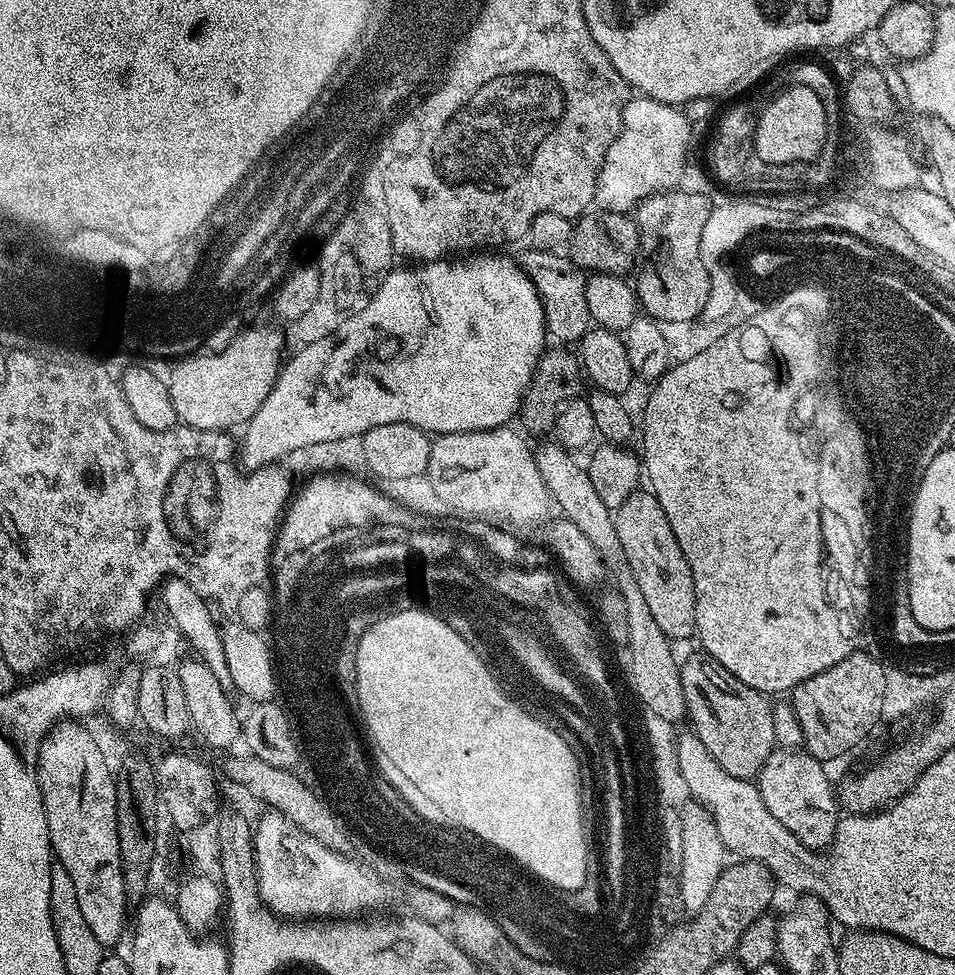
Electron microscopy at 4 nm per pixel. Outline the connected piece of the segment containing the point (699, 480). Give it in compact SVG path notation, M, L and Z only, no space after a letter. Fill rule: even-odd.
M795 292L746 328L738 348L718 342L686 361L673 363L655 381L656 389L644 408L642 472L670 522L670 530L674 530L674 538L678 538L678 546L682 546L682 554L686 554L686 562L690 562L699 647L746 686L765 694L791 693L806 678L842 662L841 656L849 649L839 615L829 610L822 594L819 527L814 520L802 518L806 506L796 506L797 501L816 504L816 476L792 440L797 429L792 424L794 406L788 401L788 388L776 384L776 352L783 360L792 356L792 364L812 356L824 316L828 316L824 295ZM756 332L764 334L764 346L770 348L754 348Z

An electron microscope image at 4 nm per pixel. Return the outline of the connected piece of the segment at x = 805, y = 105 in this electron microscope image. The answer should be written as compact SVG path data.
M788 87L780 93L763 109L759 109L756 117L756 133L752 139L758 143L761 156L766 160L793 160L801 156L812 156L819 148L823 139L823 112L819 100L808 89L796 89L791 92Z

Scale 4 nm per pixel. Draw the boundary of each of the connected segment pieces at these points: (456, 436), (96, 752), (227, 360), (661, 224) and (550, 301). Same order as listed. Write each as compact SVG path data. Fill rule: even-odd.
M512 426L478 430L477 432L446 432L437 435L430 446L430 462L426 481L432 492L448 508L465 512L468 518L495 518L497 521L513 520L516 524L532 524L540 520L550 508L550 497L542 482L542 474L536 465L533 449L523 440L525 437ZM478 496L501 496L499 500L478 500Z
M72 718L61 719L45 736L40 744L40 753L36 755L36 777L42 790L42 802L46 806L46 826L50 826L50 842L52 843L52 854L55 863L70 874L70 879L74 882L74 891L78 893L78 906L82 909L90 930L94 933L94 938L105 946L116 944L120 940L120 935L124 932L124 923L130 920L130 905L124 894L124 875L122 874L122 862L120 861L120 851L118 850L118 814L116 813L116 782L113 773L108 773L108 764L104 761L104 752L100 749L100 744L83 728L83 723Z
M260 327L243 331L217 357L207 359L200 354L189 354L175 361L166 383L181 425L215 432L239 429L266 402L266 394L270 394L280 375L286 353L283 334L276 328Z
M681 188L668 189L647 196L638 203L634 219L639 227L640 246L650 262L638 276L637 293L648 305L652 319L662 324L698 320L701 309L712 293L712 283L701 258L701 236L710 218L714 202L704 193L690 193Z
M532 248L524 257L519 257L518 263L524 269L525 274L530 278L530 282L536 288L536 293L540 295L540 300L544 304L544 326L549 337L553 341L568 342L572 340L578 342L593 327L590 306L586 306L586 279L585 273L576 265L571 258L560 252L547 252Z

